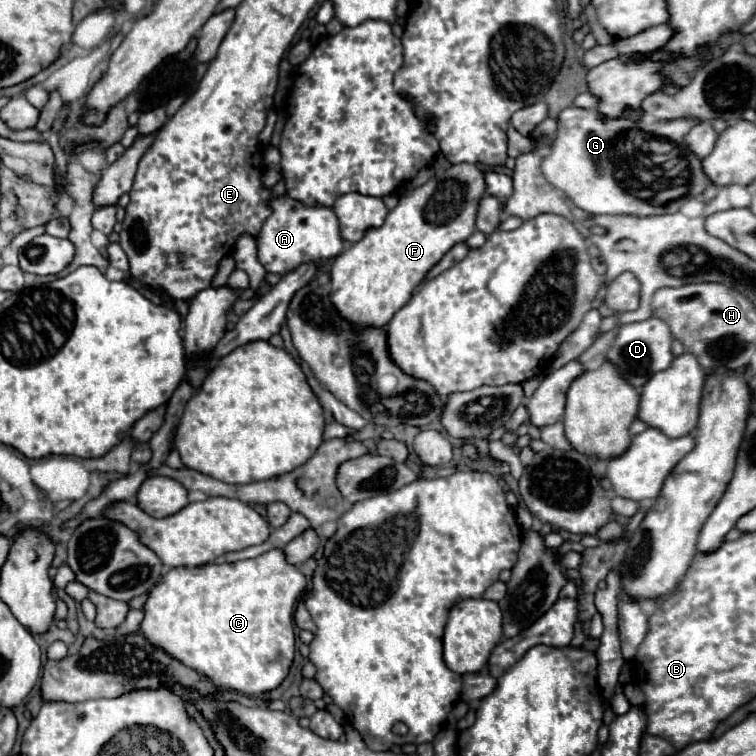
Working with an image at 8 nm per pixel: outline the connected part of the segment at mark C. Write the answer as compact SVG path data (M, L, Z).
M279 549L237 563L177 567L163 575L151 589L143 607L145 619L139 633L183 665L211 677L217 685L245 695L261 695L279 687L289 673L295 655L293 605L299 601L305 587L307 579L285 561L283 551Z

